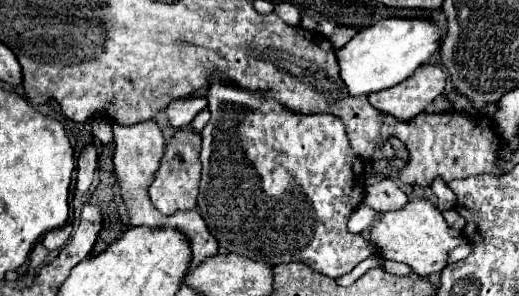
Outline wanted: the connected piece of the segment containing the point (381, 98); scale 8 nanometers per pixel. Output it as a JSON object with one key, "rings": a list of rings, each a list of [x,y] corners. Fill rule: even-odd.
{"rings":[[[423,64],[413,76],[395,88],[385,88],[383,92],[373,92],[369,102],[383,114],[391,114],[403,122],[421,114],[437,96],[445,92],[445,72],[441,66]]]}

